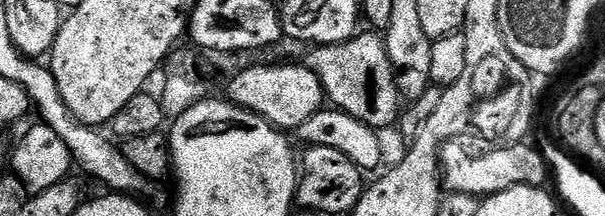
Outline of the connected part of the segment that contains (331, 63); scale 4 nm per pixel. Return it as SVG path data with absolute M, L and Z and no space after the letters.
M361 31L338 45L316 46L303 58L303 64L321 84L325 100L332 108L340 109L356 121L362 121L378 131L384 131L388 125L398 124L403 98L397 92L387 47L376 32Z

